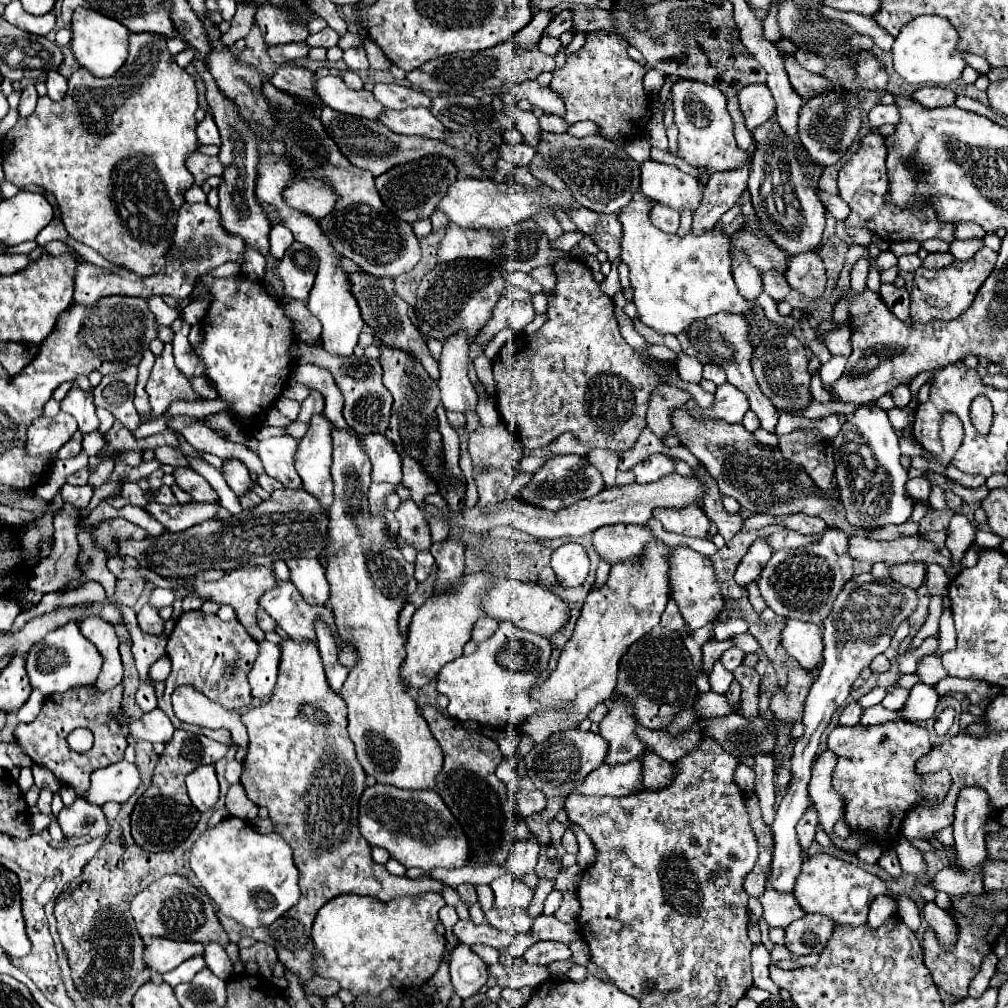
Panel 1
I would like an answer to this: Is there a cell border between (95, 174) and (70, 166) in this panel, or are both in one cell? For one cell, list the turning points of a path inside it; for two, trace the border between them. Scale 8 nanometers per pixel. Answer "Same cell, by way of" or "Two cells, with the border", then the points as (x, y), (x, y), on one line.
Same cell, by way of (82, 171)

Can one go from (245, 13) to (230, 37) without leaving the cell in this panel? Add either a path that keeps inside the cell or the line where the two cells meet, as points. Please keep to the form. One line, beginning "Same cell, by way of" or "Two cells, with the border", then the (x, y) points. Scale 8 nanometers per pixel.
Same cell, by way of (241, 30)

